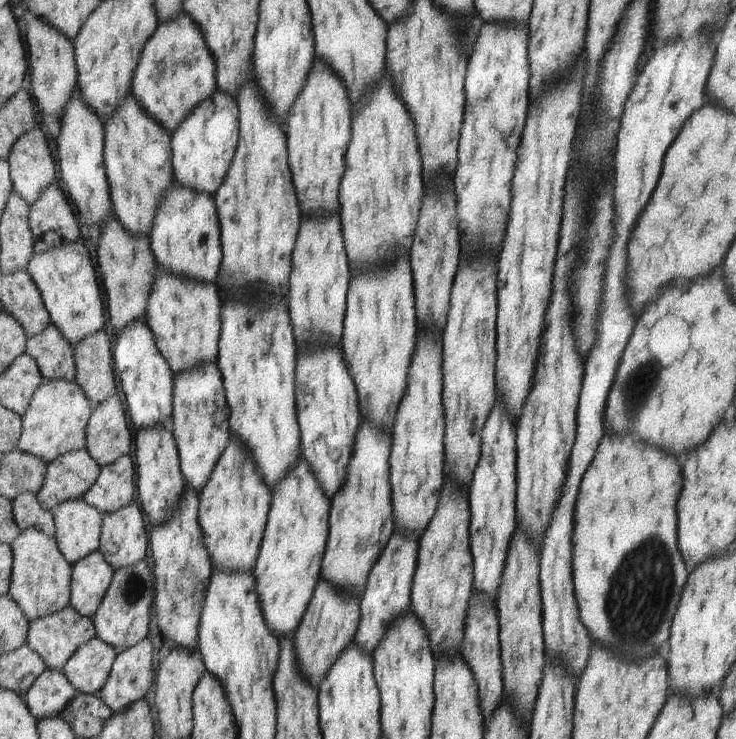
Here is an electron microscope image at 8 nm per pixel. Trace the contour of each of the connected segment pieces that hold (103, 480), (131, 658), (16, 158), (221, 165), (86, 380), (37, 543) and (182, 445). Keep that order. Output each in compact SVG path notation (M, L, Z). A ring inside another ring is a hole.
M127 455L102 467L98 481L83 498L103 514L121 510L135 500L135 464Z
M146 638L137 646L118 653L107 684L97 694L115 713L121 713L129 709L137 701L142 701L147 696L147 692L151 690L153 680L155 680L155 672L153 672L153 652L155 652L153 650L153 644L151 644L149 638Z
M39 127L19 138L8 161L14 192L30 206L57 180L55 160L51 156L45 134Z
M217 90L213 97L198 105L179 125L179 128L172 136L172 146L174 150L174 178L181 187L186 187L194 191L199 191L209 196L215 196L217 190L223 186L230 172L240 141L240 108L237 100L227 93Z
M105 330L92 334L74 346L77 366L76 382L87 398L104 403L117 392L113 372L113 344Z
M32 527L21 532L11 546L14 550L14 570L9 595L28 619L37 621L71 605L74 566L65 558L55 537Z
M204 363L186 373L175 376L174 414L170 427L178 443L182 473L186 484L199 495L203 492L218 466L218 462L230 445L233 432L230 429L229 403L225 384L218 364Z

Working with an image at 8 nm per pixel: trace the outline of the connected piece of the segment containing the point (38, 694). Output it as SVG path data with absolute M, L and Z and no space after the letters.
M47 668L23 699L40 721L62 716L78 693L62 671Z

